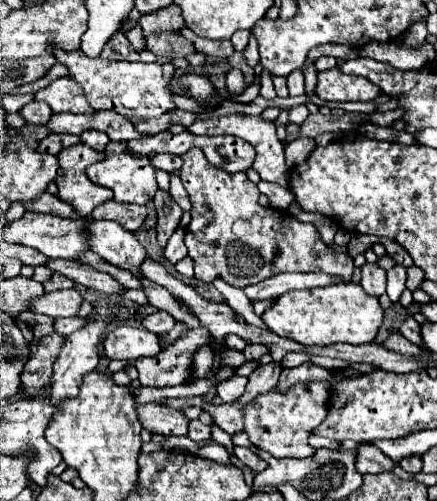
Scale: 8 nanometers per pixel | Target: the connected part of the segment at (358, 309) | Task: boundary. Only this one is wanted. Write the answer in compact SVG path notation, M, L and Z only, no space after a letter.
M339 283L319 289L289 291L277 299L277 303L263 313L263 321L271 327L273 333L293 339L305 347L311 345L333 345L349 343L363 345L373 343L383 325L385 311L379 305L379 299L365 293L359 283Z

